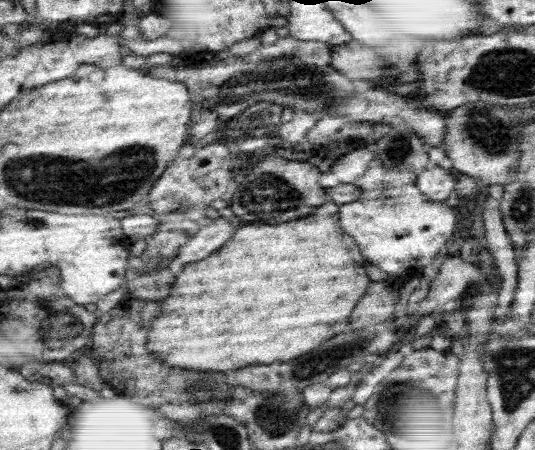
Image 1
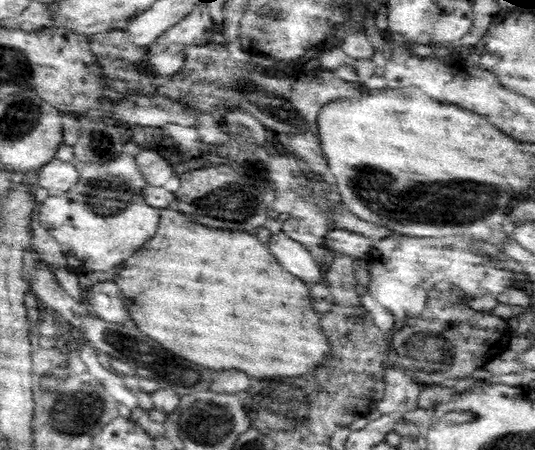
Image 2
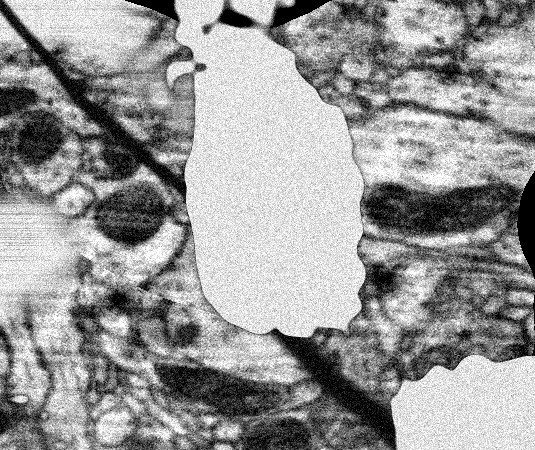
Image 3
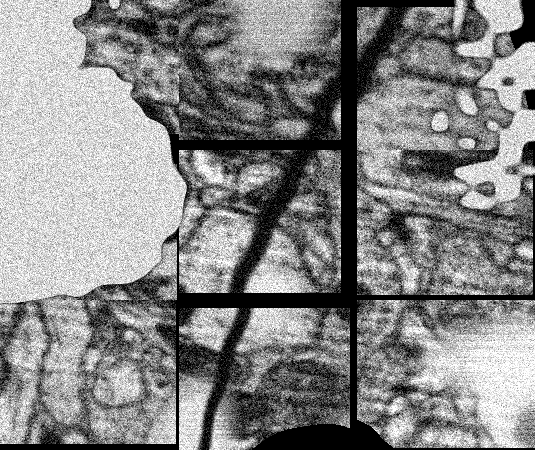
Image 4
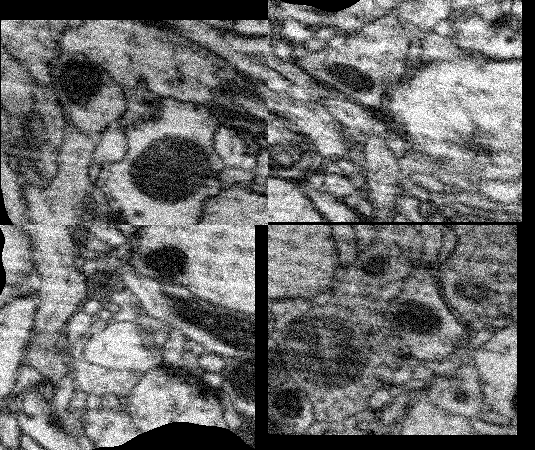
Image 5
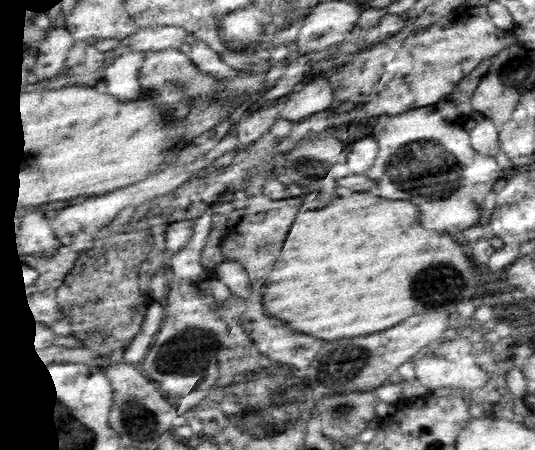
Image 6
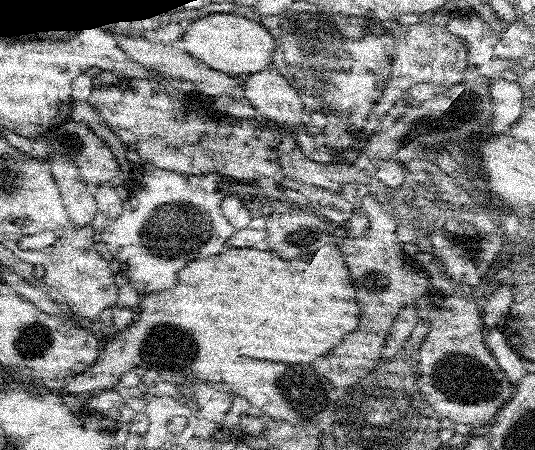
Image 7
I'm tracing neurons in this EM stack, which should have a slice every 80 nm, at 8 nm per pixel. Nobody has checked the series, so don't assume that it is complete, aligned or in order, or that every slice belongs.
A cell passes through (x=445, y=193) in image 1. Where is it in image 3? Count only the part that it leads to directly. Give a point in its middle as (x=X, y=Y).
(x=74, y=199)

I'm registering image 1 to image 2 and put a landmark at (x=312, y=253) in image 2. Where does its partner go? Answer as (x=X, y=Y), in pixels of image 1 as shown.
(x=182, y=239)

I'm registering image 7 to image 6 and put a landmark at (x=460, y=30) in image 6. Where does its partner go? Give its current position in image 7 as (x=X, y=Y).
(x=122, y=99)

